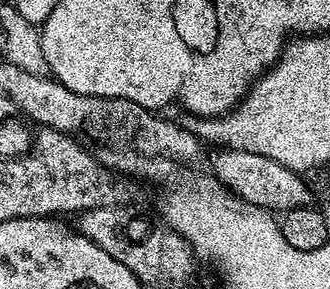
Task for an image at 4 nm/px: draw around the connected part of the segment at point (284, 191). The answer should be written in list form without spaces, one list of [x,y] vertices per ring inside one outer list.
[[[223,148],[216,154],[219,155],[212,160],[210,169],[223,186],[243,201],[262,206],[268,212],[312,205],[311,190],[303,183],[302,173],[285,168],[285,164],[277,164],[277,160],[269,160],[269,156],[261,156],[257,152]]]

